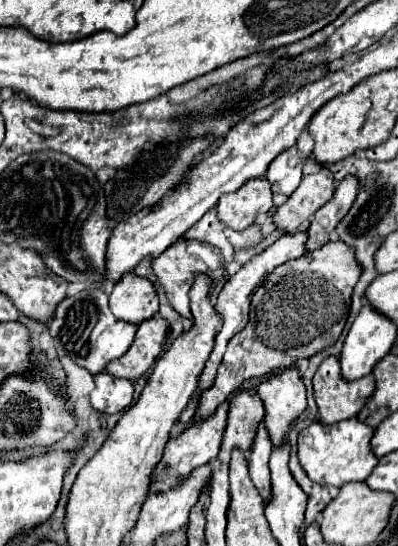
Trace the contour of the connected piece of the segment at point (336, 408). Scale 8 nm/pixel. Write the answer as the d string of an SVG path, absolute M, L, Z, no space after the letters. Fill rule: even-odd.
M338 357L324 359L314 375L314 399L318 405L318 421L324 425L334 425L356 417L372 393L372 375L366 375L356 381L342 381Z

